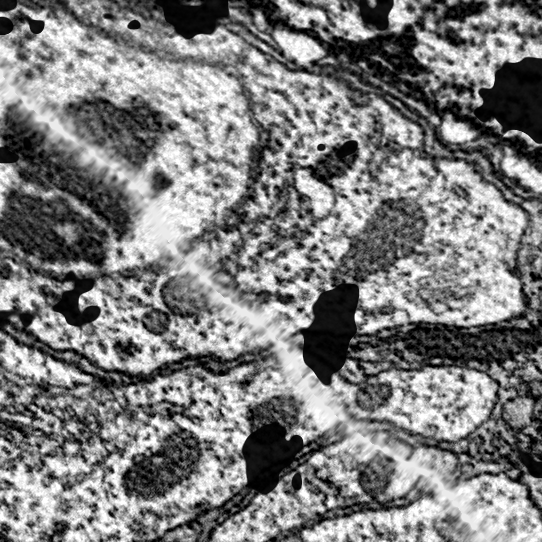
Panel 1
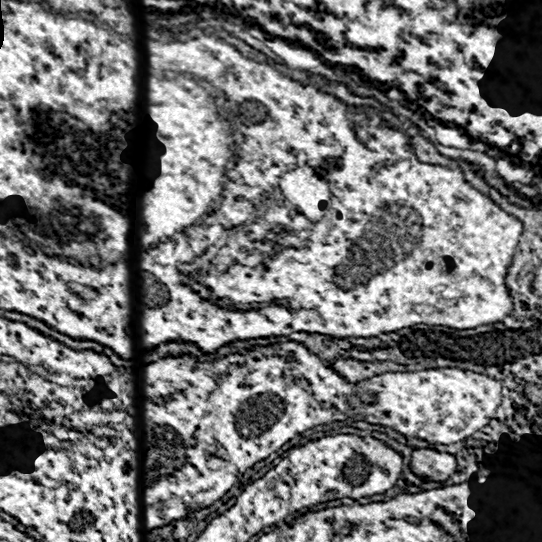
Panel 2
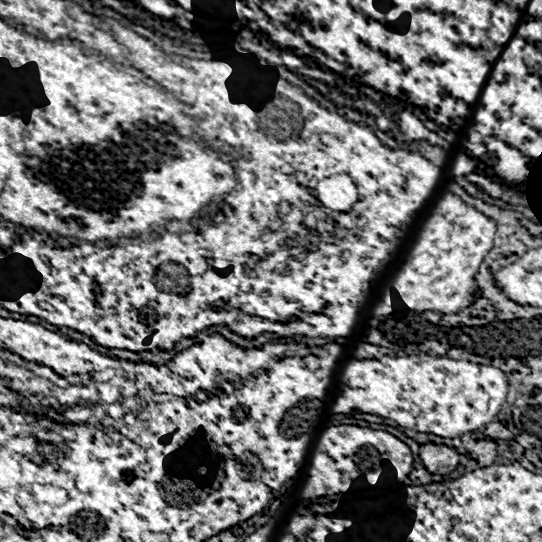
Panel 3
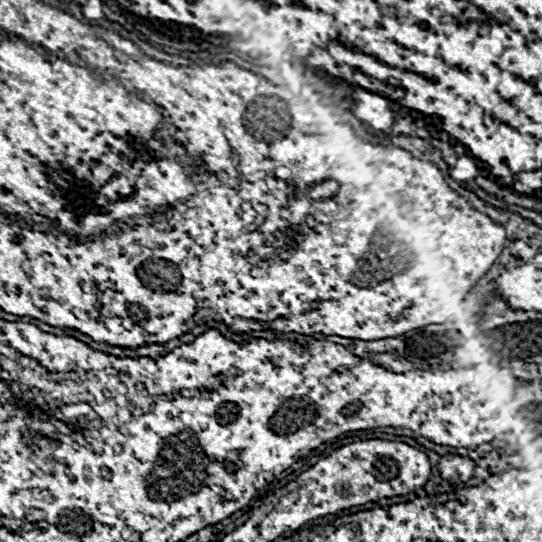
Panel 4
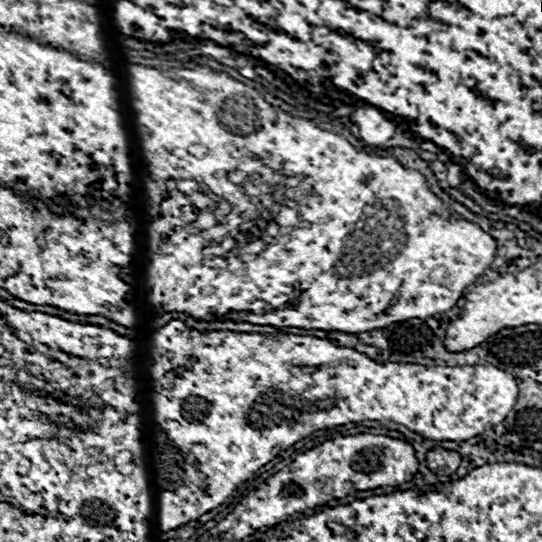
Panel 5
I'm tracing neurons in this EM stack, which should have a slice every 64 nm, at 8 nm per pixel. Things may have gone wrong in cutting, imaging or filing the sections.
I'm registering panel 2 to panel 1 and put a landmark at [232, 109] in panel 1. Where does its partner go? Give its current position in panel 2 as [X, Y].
[222, 114]

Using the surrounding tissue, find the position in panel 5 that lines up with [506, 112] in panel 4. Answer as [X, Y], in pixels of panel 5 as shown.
[502, 120]

